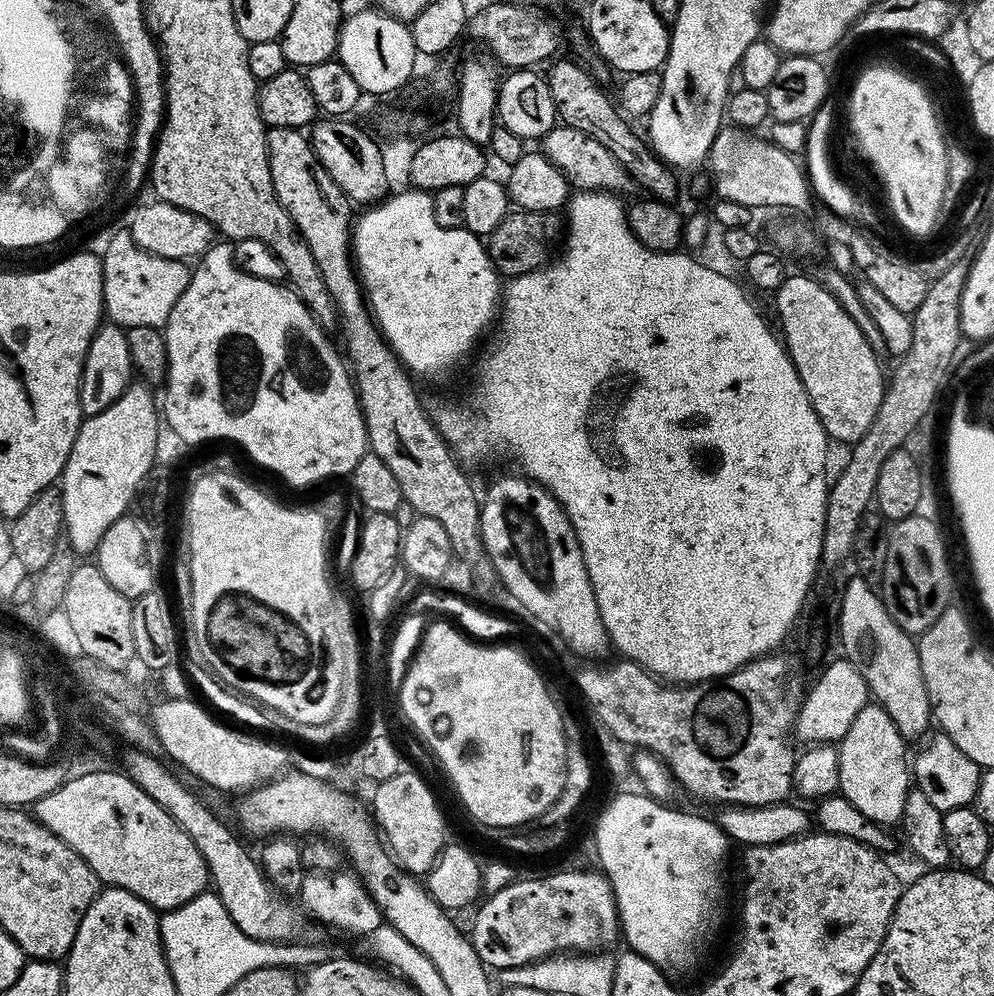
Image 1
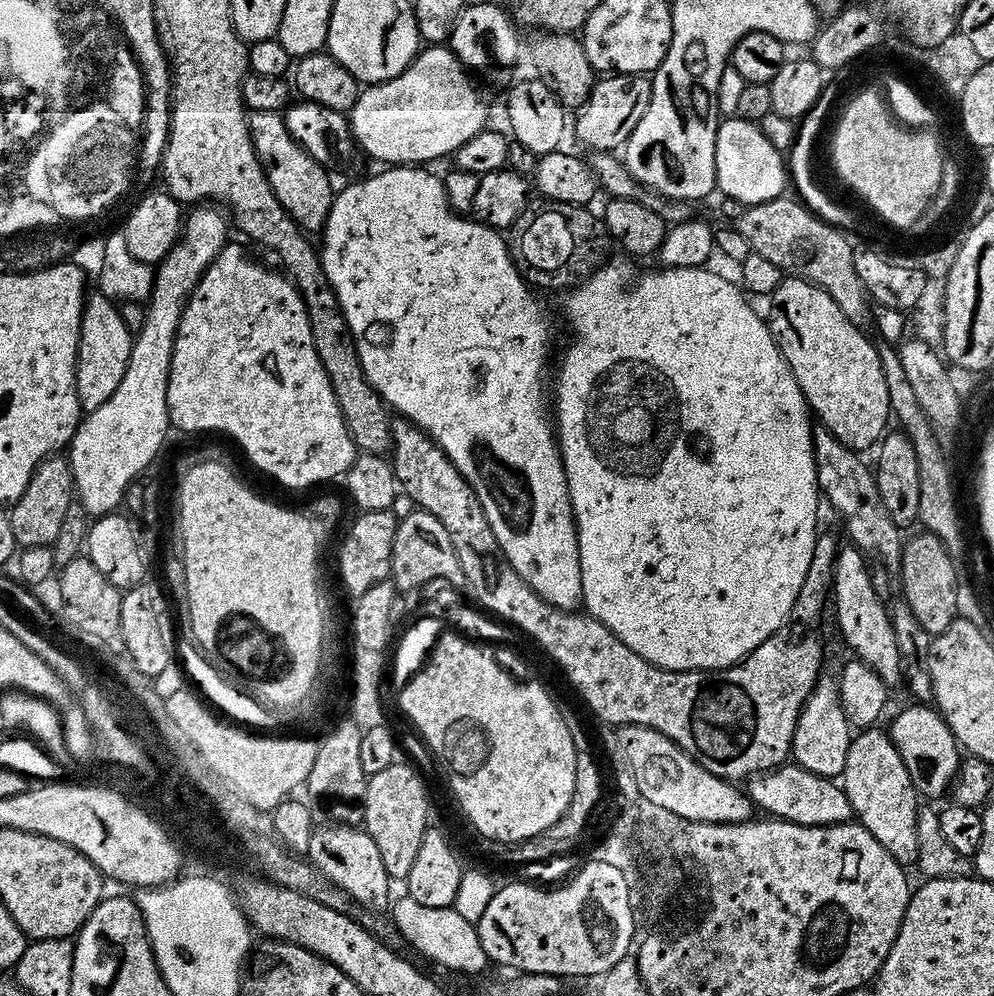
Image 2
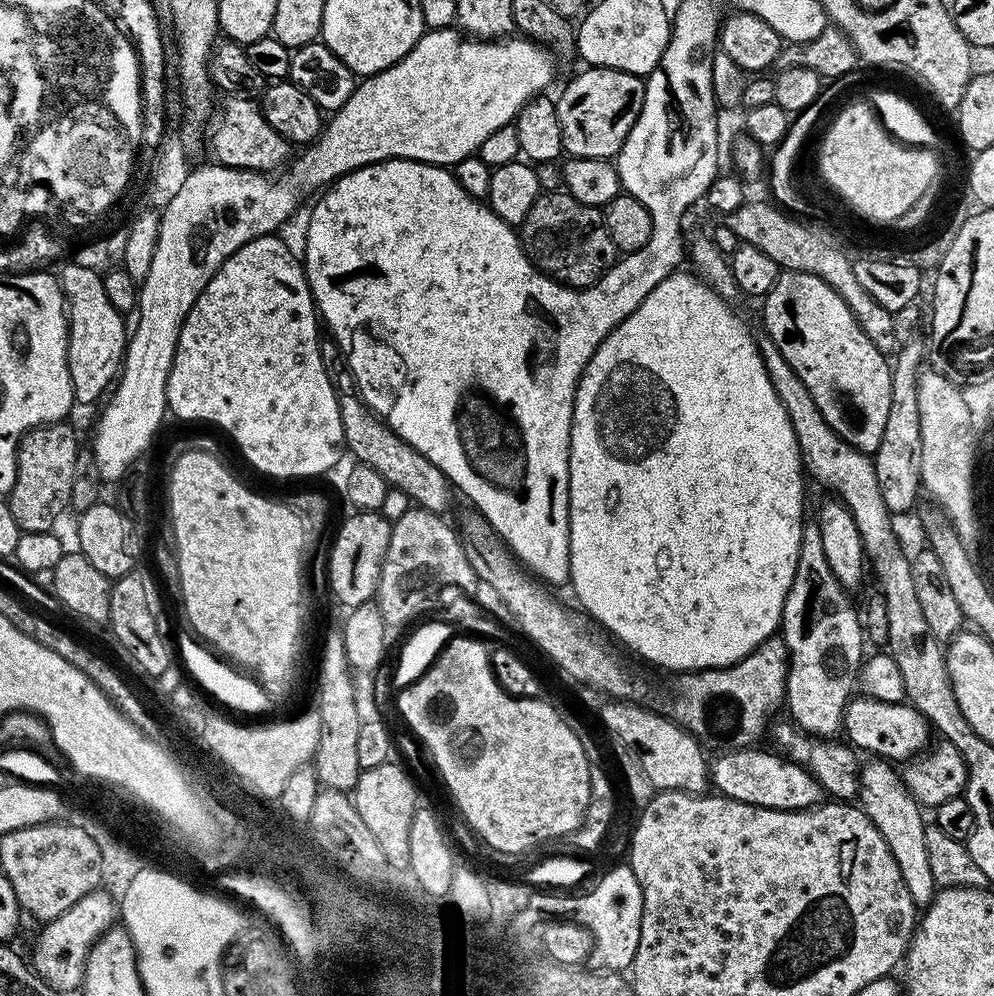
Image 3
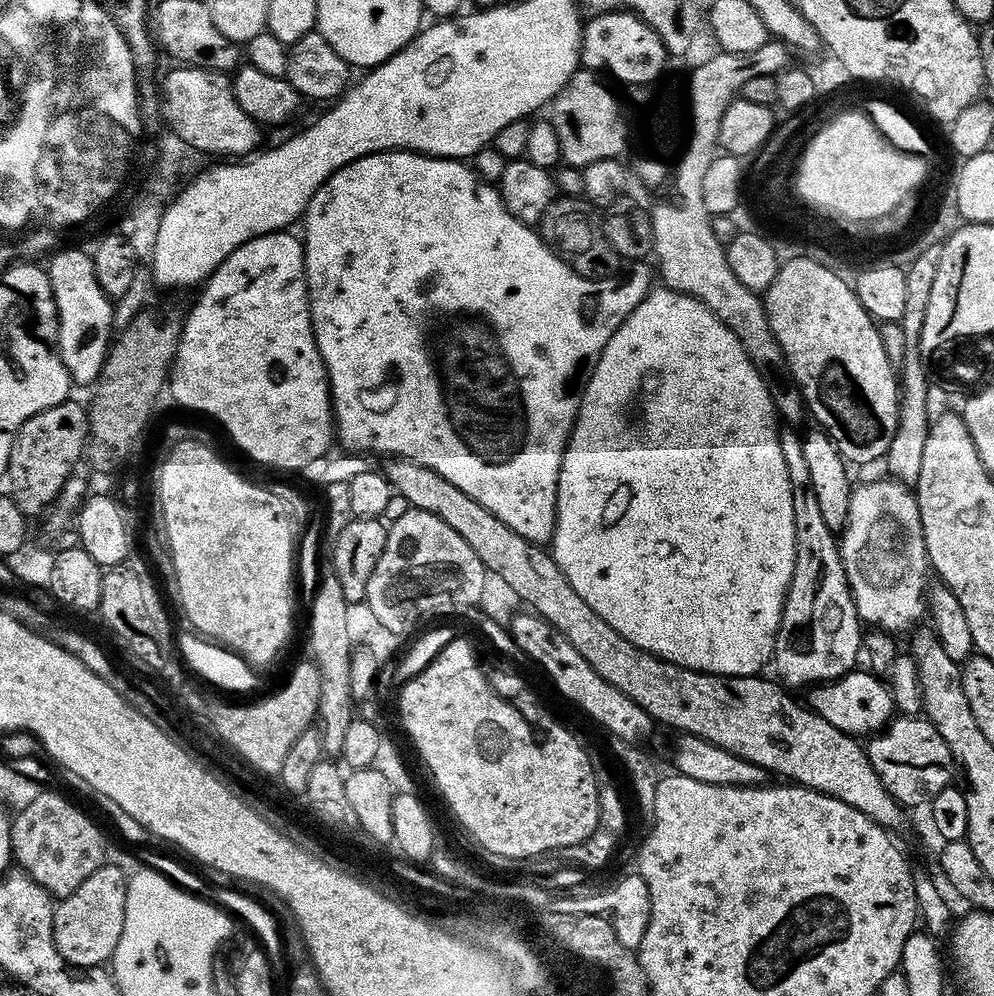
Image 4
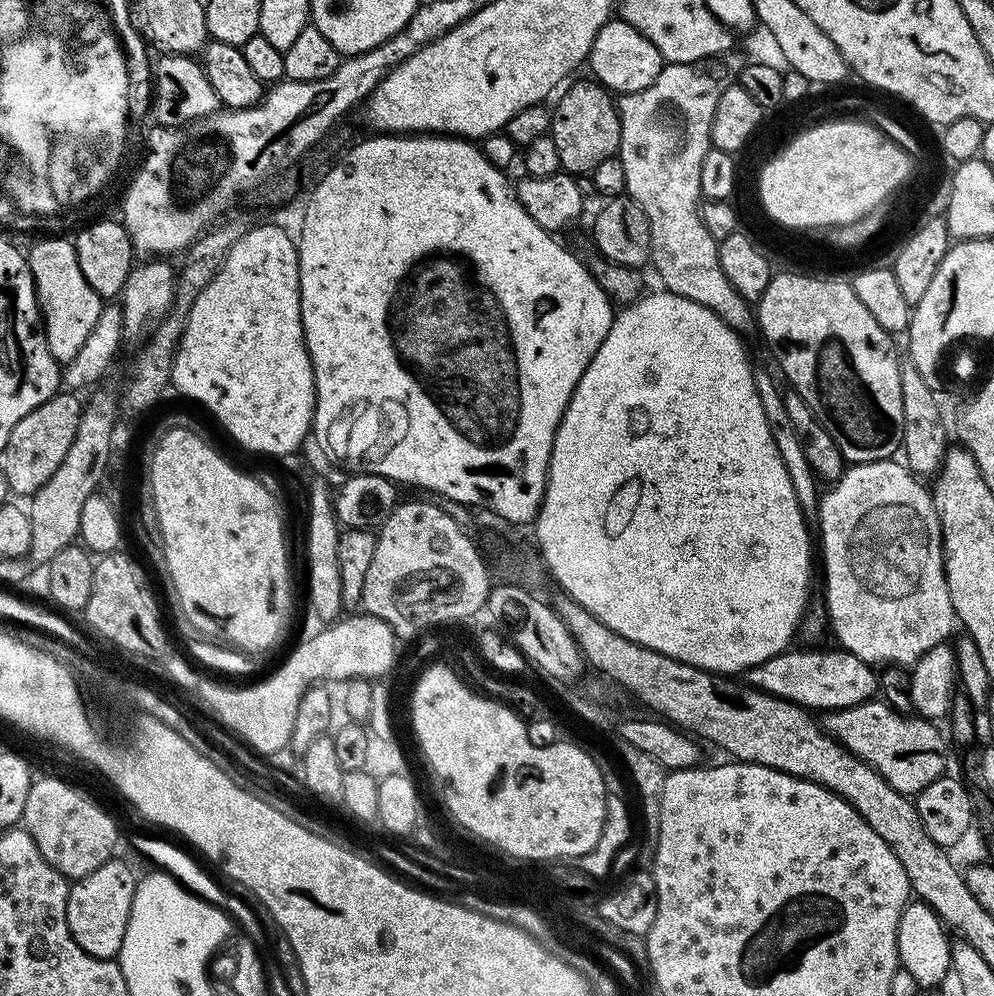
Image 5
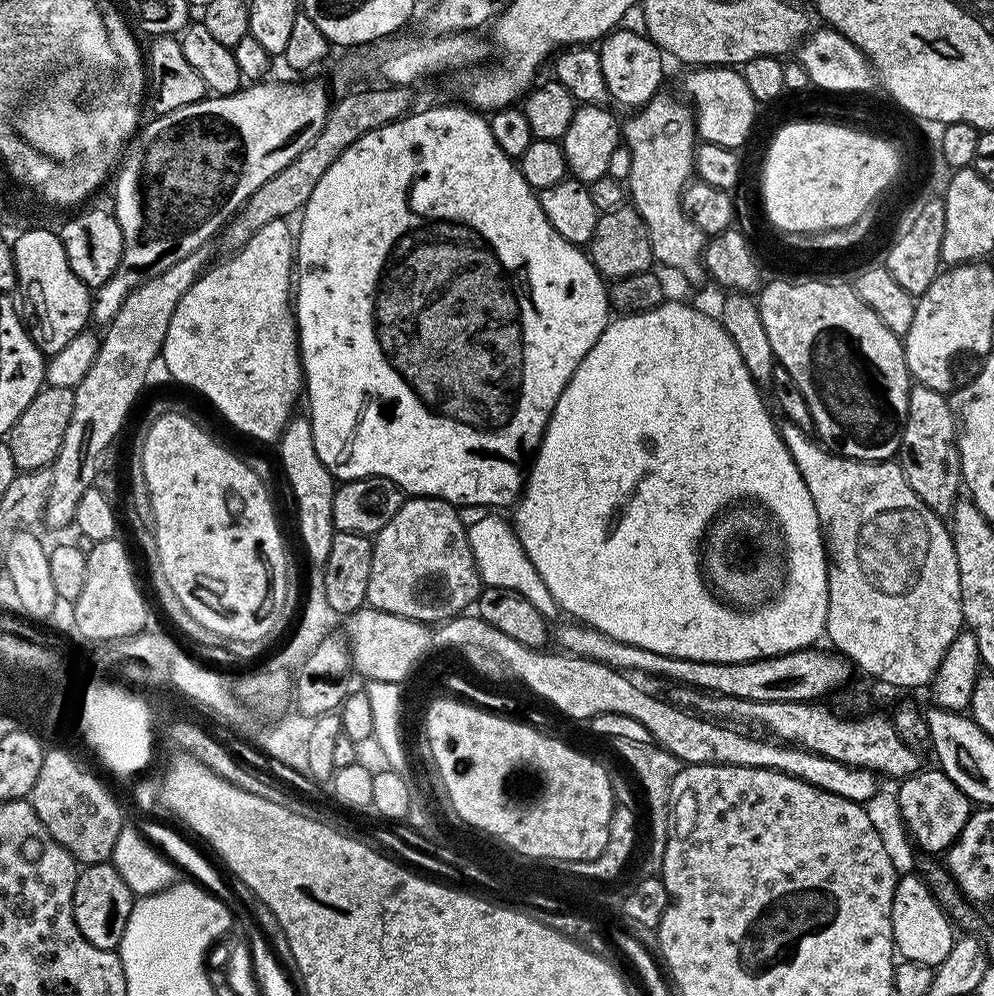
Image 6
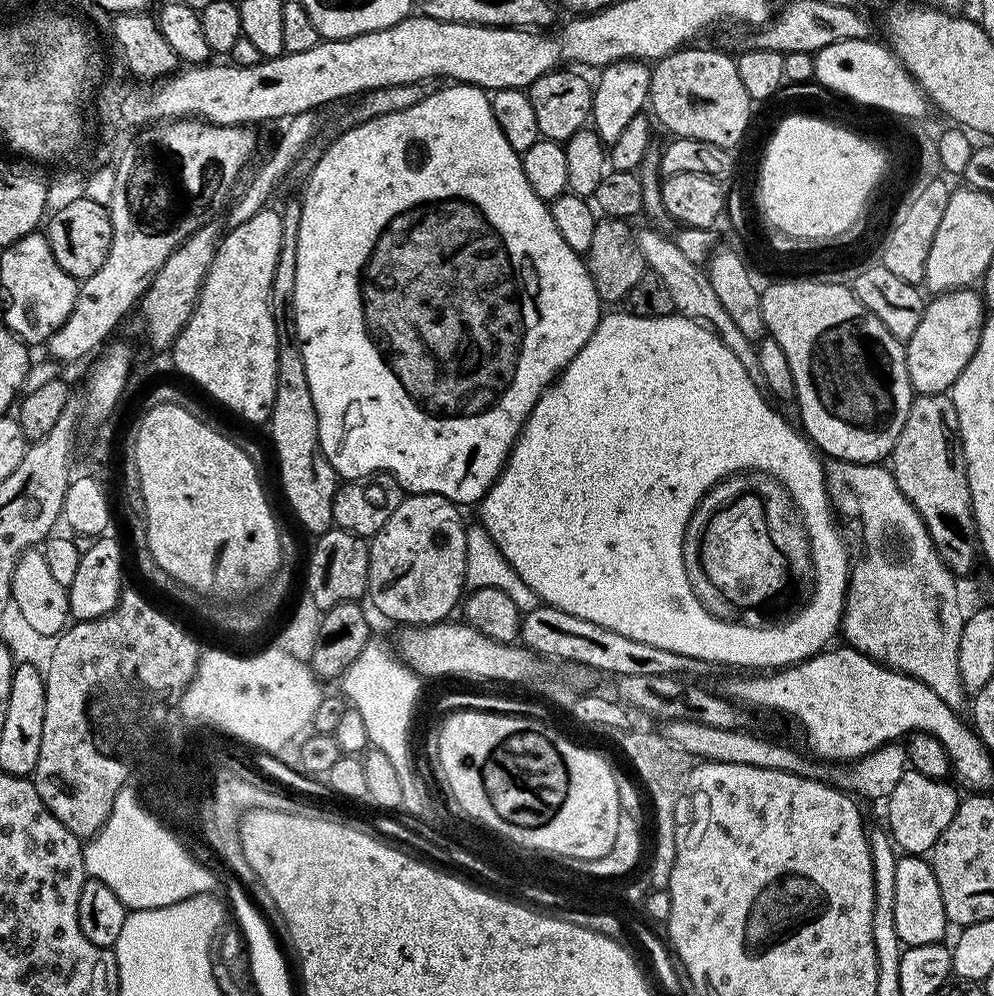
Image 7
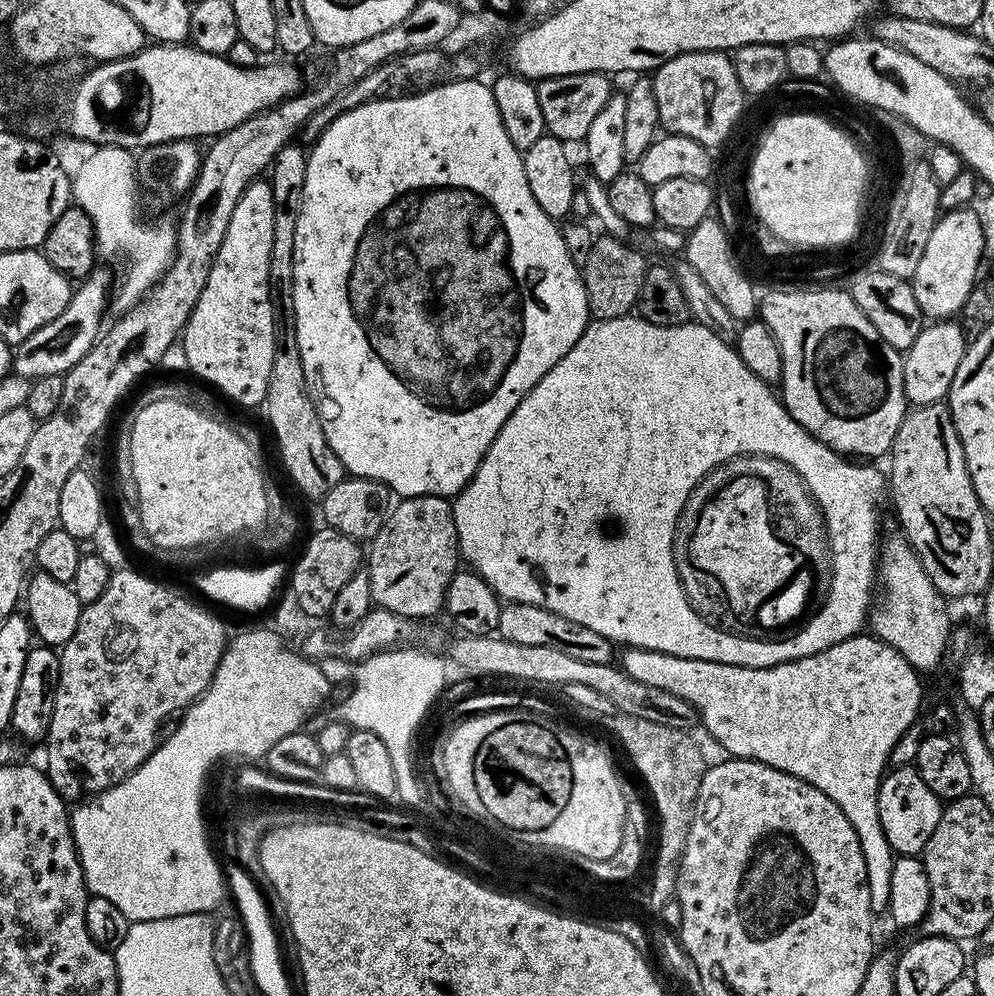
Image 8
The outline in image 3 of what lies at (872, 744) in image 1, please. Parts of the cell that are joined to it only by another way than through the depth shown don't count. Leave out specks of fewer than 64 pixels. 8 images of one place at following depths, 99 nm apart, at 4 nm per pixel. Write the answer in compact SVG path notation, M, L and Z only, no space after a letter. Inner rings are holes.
M883 758L869 761L860 770L859 807L863 808L870 822L874 822L878 834L886 838L886 846L890 846L890 854L894 854L894 862L898 862L902 882L906 882L906 890L910 890L910 898L916 903L917 909L923 910L938 891L934 874L930 874L930 857L926 855L925 813L904 785L903 775L897 769L895 772L892 769L895 767L889 761Z

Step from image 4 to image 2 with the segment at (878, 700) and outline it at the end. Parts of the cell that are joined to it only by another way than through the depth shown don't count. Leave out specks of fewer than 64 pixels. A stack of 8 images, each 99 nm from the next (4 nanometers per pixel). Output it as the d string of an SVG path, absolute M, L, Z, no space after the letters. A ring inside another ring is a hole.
M912 702L909 708L902 709L893 718L892 725L887 725L886 731L891 736L898 754L902 754L902 762L906 762L906 770L921 797L929 796L930 799L936 800L943 792L945 795L951 789L956 771L960 768L962 749L957 744L950 726L935 707L924 702Z

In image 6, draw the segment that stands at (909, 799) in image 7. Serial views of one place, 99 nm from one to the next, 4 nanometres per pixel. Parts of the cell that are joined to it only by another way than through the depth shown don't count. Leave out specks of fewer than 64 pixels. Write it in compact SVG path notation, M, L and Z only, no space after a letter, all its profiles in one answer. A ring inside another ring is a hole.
M925 767L912 776L905 776L899 781L900 789L896 792L896 804L900 807L900 816L912 835L912 840L924 852L947 853L948 847L962 834L962 826L971 818L974 805L945 772L939 767Z

